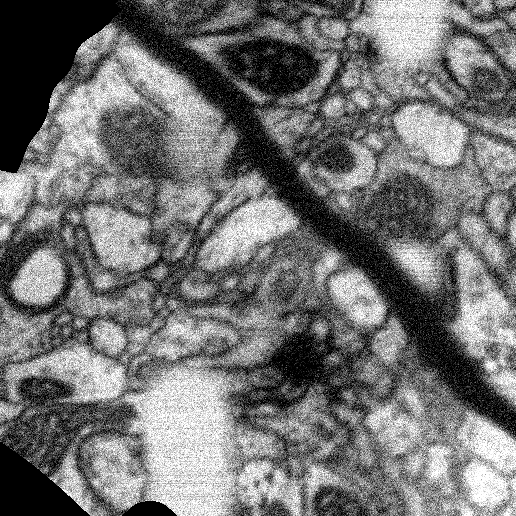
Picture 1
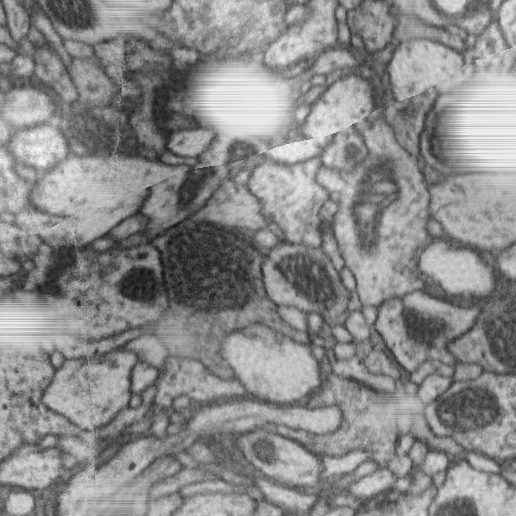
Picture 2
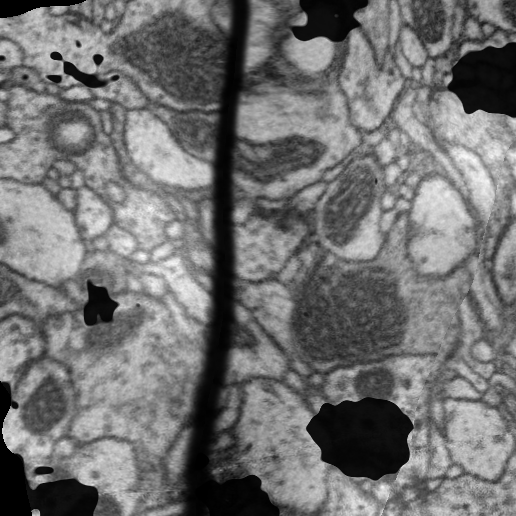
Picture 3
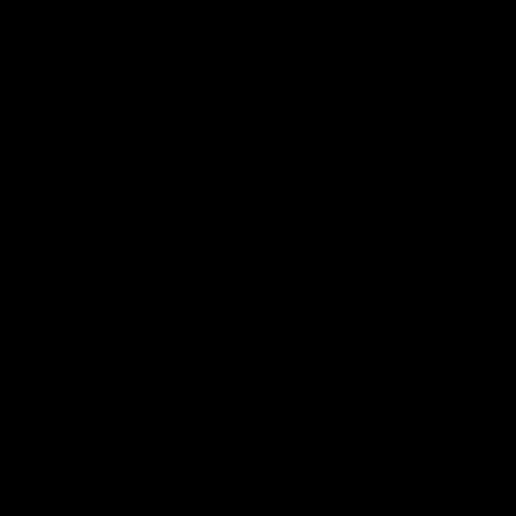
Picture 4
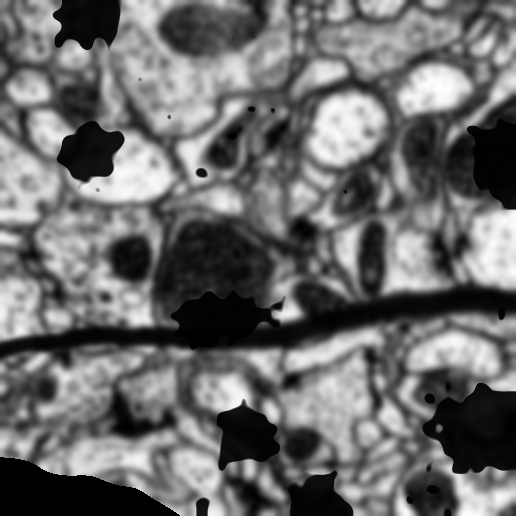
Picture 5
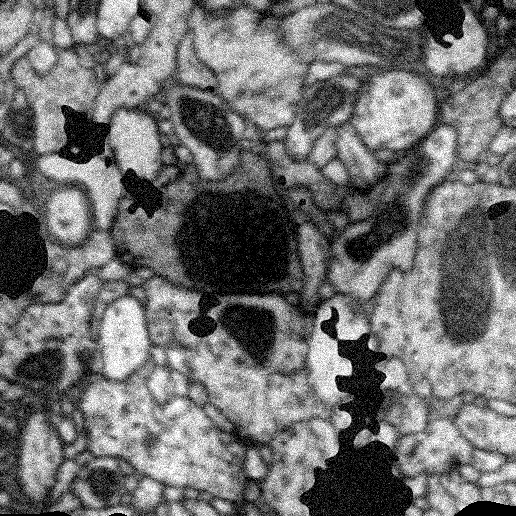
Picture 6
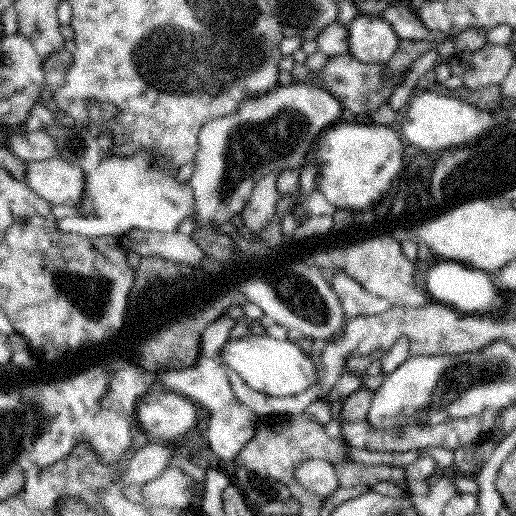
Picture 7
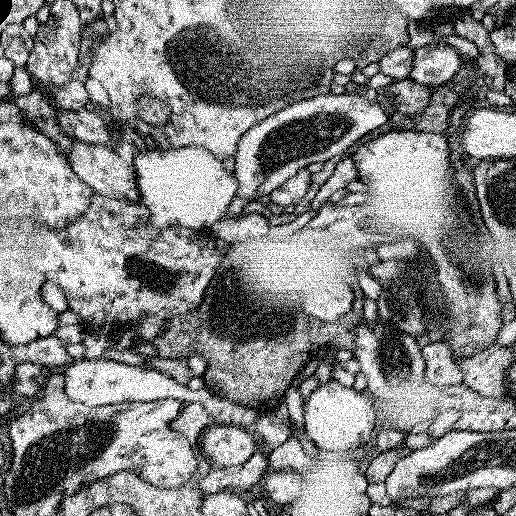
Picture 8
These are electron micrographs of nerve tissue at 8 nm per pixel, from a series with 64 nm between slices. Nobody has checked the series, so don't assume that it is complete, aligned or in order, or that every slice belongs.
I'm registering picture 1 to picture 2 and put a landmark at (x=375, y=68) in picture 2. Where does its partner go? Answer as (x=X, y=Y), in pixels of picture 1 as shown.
(x=166, y=266)

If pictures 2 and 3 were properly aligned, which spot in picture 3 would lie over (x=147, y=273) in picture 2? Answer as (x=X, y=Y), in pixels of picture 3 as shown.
(x=364, y=373)

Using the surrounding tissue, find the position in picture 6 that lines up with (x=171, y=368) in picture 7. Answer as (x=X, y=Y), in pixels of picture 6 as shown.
(x=117, y=216)

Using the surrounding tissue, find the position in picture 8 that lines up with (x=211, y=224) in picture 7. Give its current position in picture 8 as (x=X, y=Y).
(x=247, y=209)

